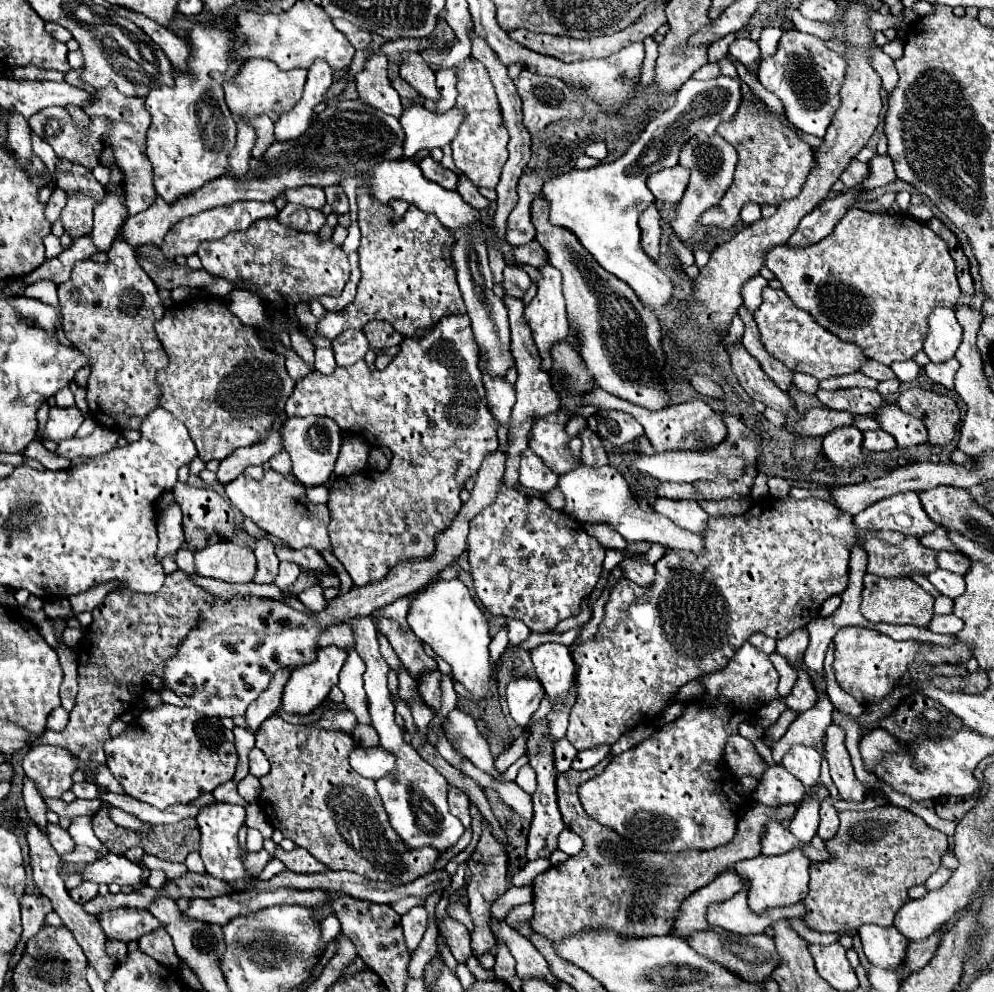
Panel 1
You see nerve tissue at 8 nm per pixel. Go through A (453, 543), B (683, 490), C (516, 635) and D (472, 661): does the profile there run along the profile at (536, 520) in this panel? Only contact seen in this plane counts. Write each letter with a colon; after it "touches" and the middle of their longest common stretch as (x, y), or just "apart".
A: touches (479, 513)
B: apart
C: touches (521, 621)
D: touches (478, 602)

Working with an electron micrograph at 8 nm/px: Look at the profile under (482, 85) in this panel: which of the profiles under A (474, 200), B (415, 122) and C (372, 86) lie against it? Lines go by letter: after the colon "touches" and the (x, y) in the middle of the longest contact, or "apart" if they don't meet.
A: touches (470, 181)
B: touches (460, 123)
C: apart

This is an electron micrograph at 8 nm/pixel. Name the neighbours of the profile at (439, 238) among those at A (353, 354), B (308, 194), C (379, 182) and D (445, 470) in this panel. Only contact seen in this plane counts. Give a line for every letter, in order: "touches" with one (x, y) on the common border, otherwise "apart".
A: touches (346, 330)
B: apart
C: touches (357, 210)
D: touches (434, 326)

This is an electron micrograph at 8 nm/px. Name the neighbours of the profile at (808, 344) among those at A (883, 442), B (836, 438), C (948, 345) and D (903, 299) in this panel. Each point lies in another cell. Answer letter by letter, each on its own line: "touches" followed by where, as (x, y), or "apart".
A: apart
B: apart
C: apart
D: touches (824, 326)

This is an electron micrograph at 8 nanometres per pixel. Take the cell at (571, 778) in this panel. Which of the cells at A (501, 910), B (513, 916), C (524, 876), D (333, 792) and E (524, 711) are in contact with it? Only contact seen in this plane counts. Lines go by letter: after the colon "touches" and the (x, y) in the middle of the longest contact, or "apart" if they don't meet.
A: touches (532, 894)
B: touches (533, 912)
C: touches (539, 874)
D: apart
E: apart

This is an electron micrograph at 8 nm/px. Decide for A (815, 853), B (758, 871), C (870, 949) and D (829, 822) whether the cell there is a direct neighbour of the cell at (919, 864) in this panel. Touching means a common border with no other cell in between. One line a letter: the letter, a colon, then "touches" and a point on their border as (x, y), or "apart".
A: touches (828, 855)
B: touches (808, 883)
C: touches (874, 923)
D: touches (838, 827)

